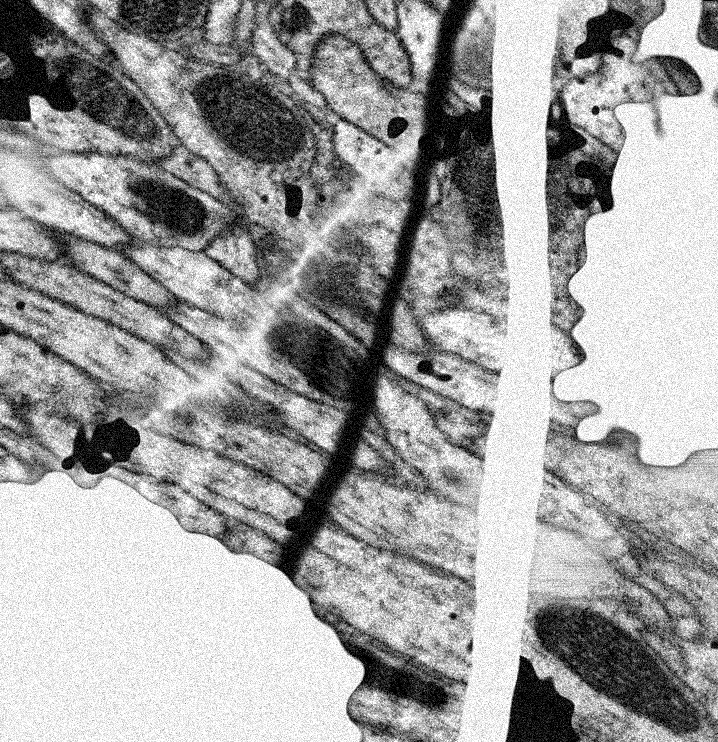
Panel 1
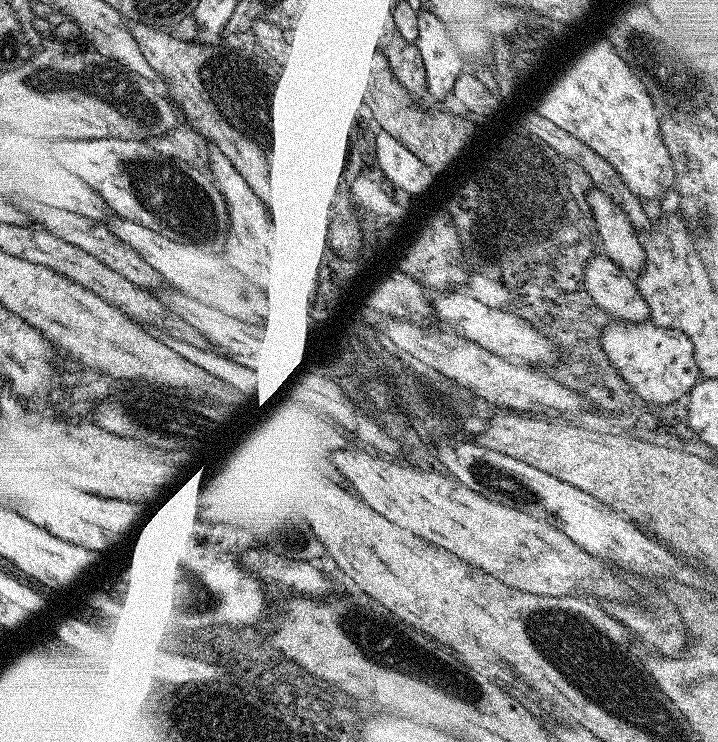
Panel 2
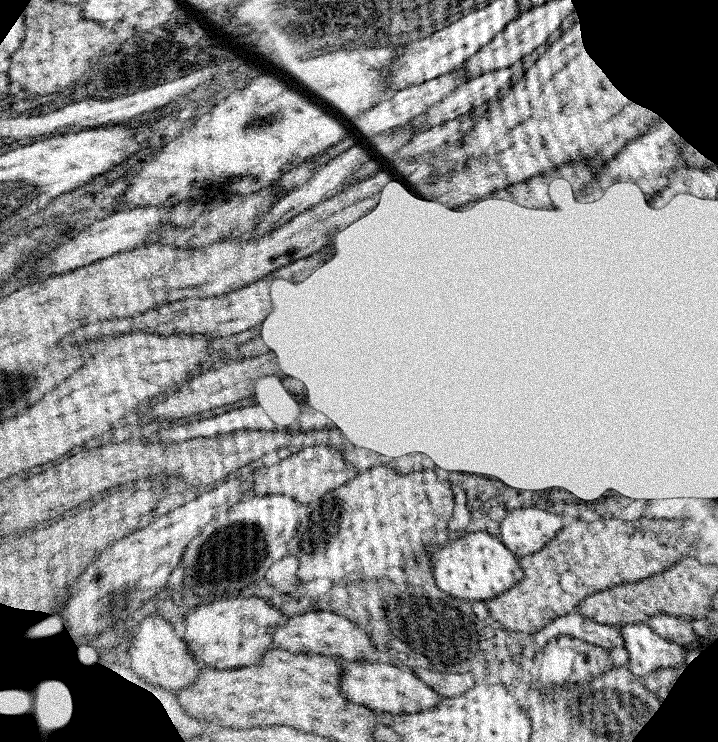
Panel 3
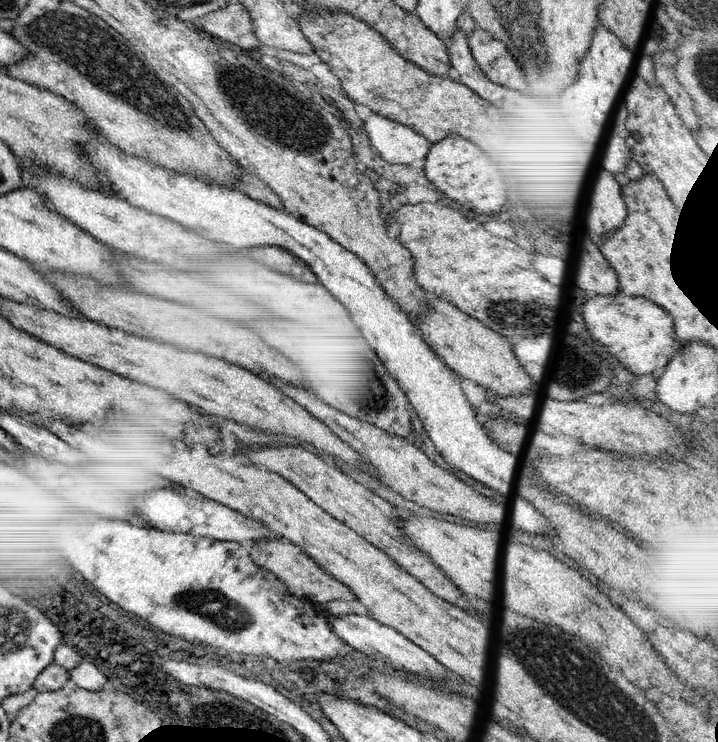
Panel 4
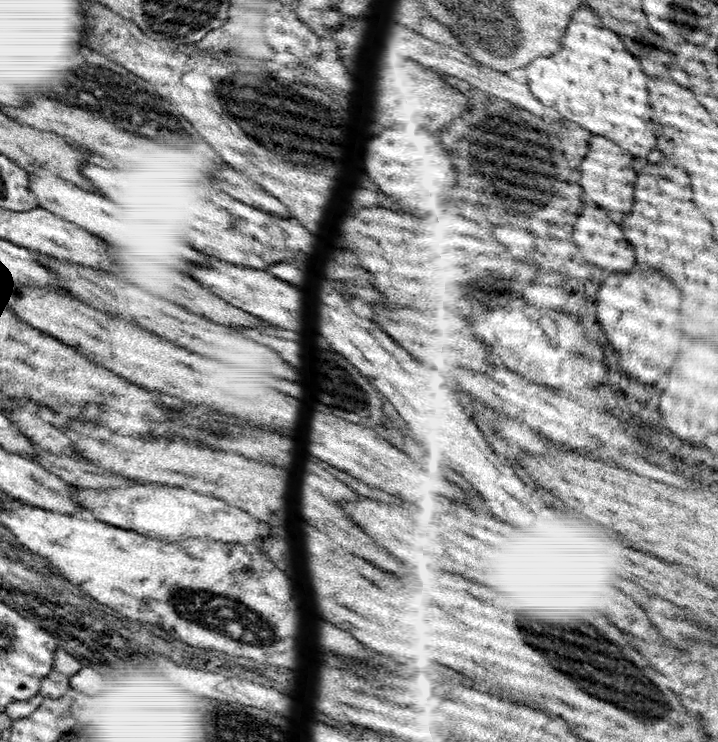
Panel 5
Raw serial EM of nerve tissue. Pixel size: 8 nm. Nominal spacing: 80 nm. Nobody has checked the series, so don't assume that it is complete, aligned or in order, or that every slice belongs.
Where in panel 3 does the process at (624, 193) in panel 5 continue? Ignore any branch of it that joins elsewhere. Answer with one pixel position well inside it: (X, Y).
(395, 689)

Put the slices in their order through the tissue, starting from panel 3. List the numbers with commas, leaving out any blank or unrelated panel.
3, 4, 5, 1, 2

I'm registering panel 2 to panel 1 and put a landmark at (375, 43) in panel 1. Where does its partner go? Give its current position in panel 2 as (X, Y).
(399, 44)

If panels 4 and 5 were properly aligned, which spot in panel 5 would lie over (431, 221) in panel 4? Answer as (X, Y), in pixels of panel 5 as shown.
(391, 230)

